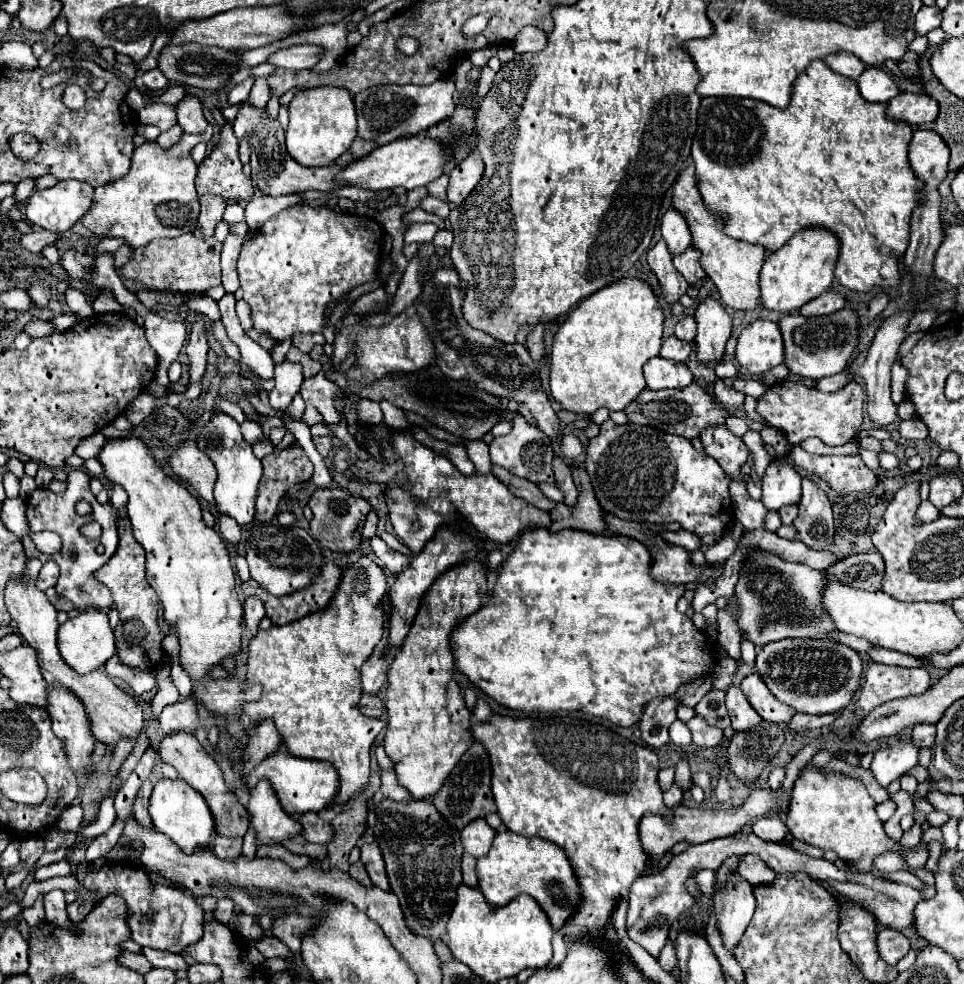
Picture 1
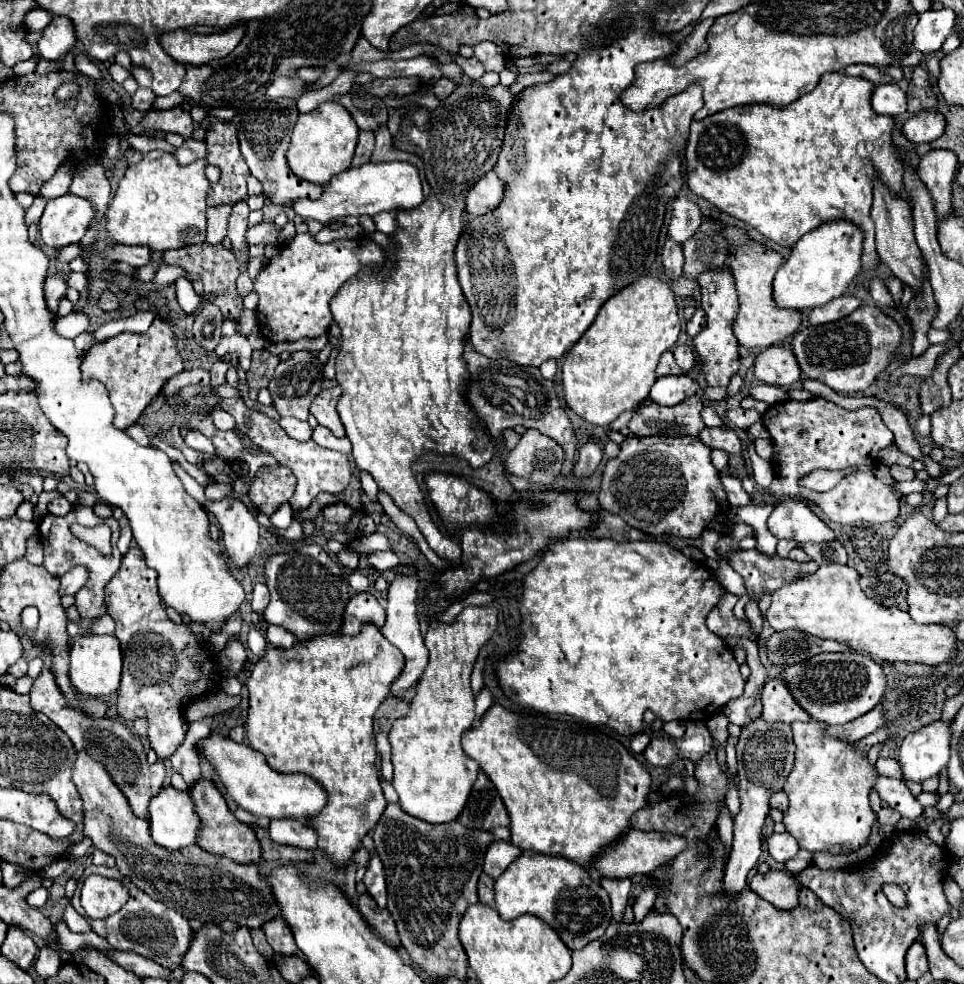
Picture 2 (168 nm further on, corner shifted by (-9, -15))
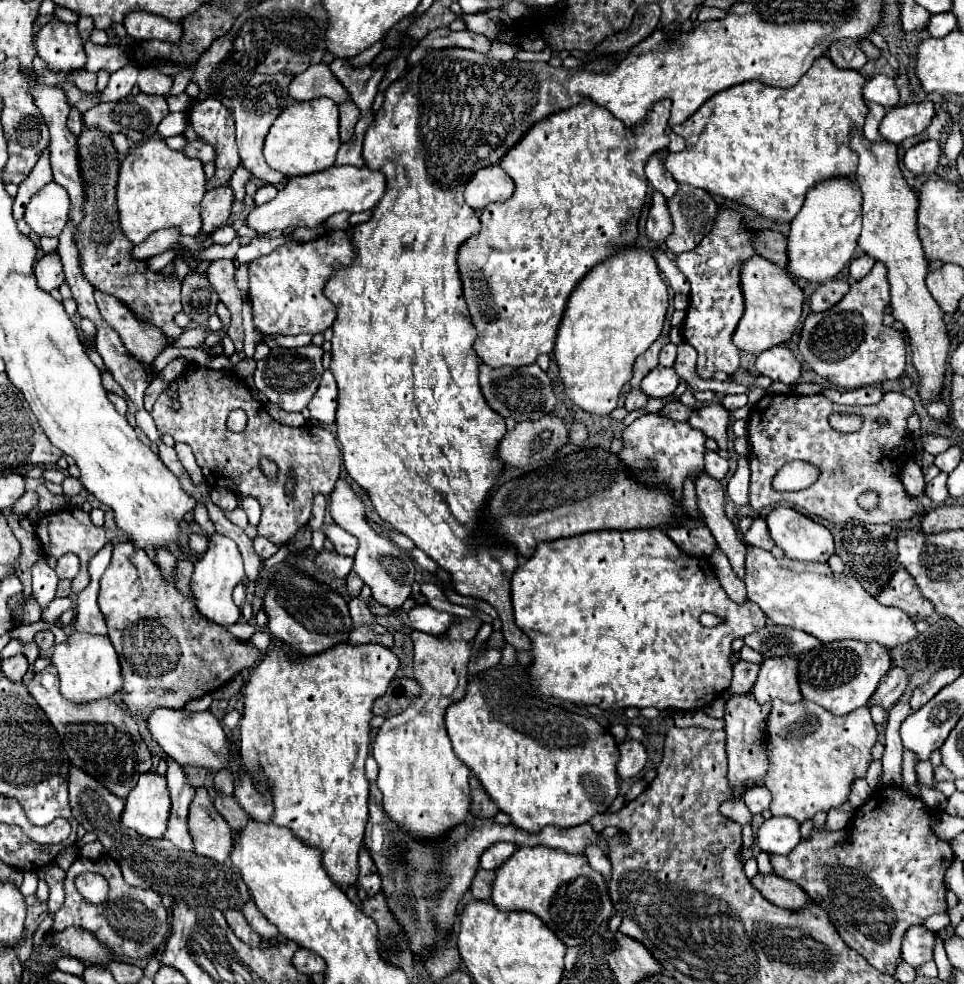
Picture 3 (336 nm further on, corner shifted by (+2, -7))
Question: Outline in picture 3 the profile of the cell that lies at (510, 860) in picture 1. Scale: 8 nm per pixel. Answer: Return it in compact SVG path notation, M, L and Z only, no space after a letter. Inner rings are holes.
M544 845L518 847L514 855L496 869L492 903L500 911L530 911L538 915L568 947L584 943L598 925L612 915L608 885L604 877L588 865L588 859Z

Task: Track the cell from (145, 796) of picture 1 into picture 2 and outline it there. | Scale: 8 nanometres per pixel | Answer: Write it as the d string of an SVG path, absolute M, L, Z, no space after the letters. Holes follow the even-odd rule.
M49 669L41 671L41 675L35 679L29 695L31 695L31 705L35 707L35 711L45 713L57 727L61 727L67 733L67 737L73 741L77 751L87 751L87 755L91 759L101 763L107 769L107 773L111 775L113 783L127 797L131 811L137 817L147 819L147 803L149 803L151 795L157 795L159 789L163 787L165 767L163 767L163 761L157 761L157 763L147 761L147 751L145 751L143 739L133 729L127 729L127 725L119 717L105 715L103 719L95 719L95 717L87 715L85 711L69 705L65 695L61 693L59 685L55 683L55 675Z

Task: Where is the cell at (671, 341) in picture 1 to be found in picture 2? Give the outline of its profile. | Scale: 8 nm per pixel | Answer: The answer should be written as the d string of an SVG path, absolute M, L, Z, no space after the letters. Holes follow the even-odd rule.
M671 351L663 353L663 357L659 359L659 365L657 365L657 377L663 377L663 375L683 375L683 371L679 371L677 363L675 363L675 357Z

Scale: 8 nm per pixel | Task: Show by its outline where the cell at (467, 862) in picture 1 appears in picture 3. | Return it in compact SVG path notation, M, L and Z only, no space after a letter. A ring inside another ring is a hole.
M478 869L476 877L474 877L474 881L472 881L472 887L470 887L470 895L472 895L474 899L488 901L488 899L490 899L492 881L494 881L494 871L484 871L484 869Z

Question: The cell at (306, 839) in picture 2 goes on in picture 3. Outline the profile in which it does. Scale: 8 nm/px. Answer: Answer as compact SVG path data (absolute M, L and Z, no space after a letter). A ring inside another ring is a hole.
M248 777L240 779L240 783L236 785L234 797L242 805L242 809L250 815L250 819L260 821L260 823L272 821L272 815L274 815L272 799L268 795L260 795L260 791L254 787L252 779L248 779Z

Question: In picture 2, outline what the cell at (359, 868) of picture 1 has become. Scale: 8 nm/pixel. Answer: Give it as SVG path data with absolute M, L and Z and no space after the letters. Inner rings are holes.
M365 893L365 895L359 897L359 911L361 911L361 915L365 917L365 921L379 933L379 937L381 937L387 945L395 947L397 951L403 951L403 945L401 945L399 935L397 935L397 929L395 929L395 921L391 919L391 915L389 915L387 909L379 909L379 907L371 901L371 897Z

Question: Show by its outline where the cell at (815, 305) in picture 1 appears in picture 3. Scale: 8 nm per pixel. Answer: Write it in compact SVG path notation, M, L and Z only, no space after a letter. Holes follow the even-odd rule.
M832 279L828 283L822 283L810 297L808 307L812 313L820 313L820 311L828 311L832 309L846 293L850 291L850 285L842 279Z

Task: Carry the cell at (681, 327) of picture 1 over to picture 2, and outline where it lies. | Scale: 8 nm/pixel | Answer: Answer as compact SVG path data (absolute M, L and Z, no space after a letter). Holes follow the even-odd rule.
M677 345L677 347L673 349L673 355L675 355L677 365L679 365L685 373L695 365L695 353L693 353L693 349L691 349L689 345Z

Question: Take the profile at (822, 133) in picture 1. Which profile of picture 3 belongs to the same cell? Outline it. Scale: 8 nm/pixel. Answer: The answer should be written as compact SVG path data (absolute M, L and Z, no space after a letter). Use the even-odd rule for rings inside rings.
M820 57L814 61L814 65L806 71L806 75L790 89L778 89L778 87L770 87L770 85L764 85L764 83L758 83L758 81L746 81L746 83L740 83L740 85L734 85L732 89L726 89L726 91L720 91L718 95L714 95L712 99L708 99L692 117L688 117L684 123L680 125L674 125L674 133L680 135L684 141L686 141L686 147L684 151L680 153L668 153L664 165L666 169L672 173L672 177L678 181L678 183L688 183L692 187L698 187L698 189L704 189L708 191L710 195L718 195L726 201L732 201L732 203L738 203L742 207L748 207L750 211L756 211L760 213L762 217L774 221L774 223L790 223L796 213L802 209L804 205L804 199L806 199L806 193L808 189L812 189L814 185L822 183L822 181L828 181L828 179L836 179L836 177L844 177L844 179L850 179L850 181L856 181L856 153L850 149L850 131L852 129L858 129L858 133L862 133L862 127L864 127L864 119L868 115L868 105L864 103L864 97L862 97L862 87L864 87L866 79L858 73L858 71L852 71L852 69L838 69L828 57Z

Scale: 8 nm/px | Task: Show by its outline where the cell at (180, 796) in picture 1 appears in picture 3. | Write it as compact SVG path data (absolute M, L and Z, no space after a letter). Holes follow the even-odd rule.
M142 773L126 799L122 823L144 837L164 837L170 815L170 791L164 775Z

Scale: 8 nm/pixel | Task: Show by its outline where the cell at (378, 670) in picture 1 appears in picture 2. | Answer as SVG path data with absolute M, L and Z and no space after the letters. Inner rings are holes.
M399 573L391 583L389 583L389 591L387 591L387 621L381 627L381 633L385 635L387 641L391 641L403 655L405 655L405 667L403 667L403 675L399 675L399 679L393 683L391 687L391 695L401 695L407 687L411 687L423 673L429 657L427 657L427 647L423 643L421 637L421 629L419 629L419 619L417 619L417 597L419 597L419 577L415 573L405 575Z

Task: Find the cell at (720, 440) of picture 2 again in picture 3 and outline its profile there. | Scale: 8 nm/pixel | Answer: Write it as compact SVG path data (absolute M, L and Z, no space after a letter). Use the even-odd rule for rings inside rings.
M710 403L694 409L694 413L688 419L690 427L700 429L706 437L714 439L720 449L726 449L726 431L728 431L728 411L720 403Z

